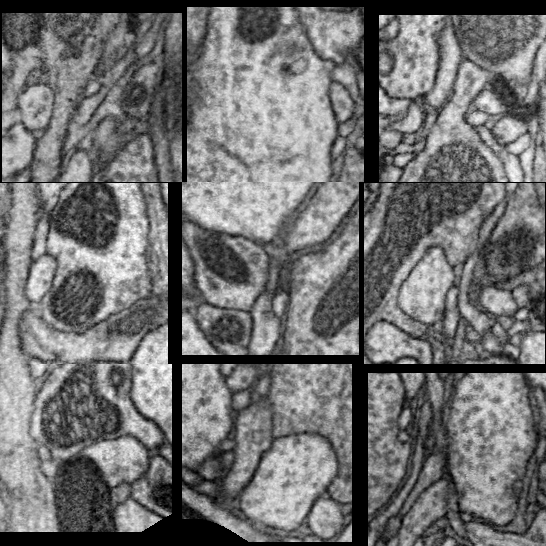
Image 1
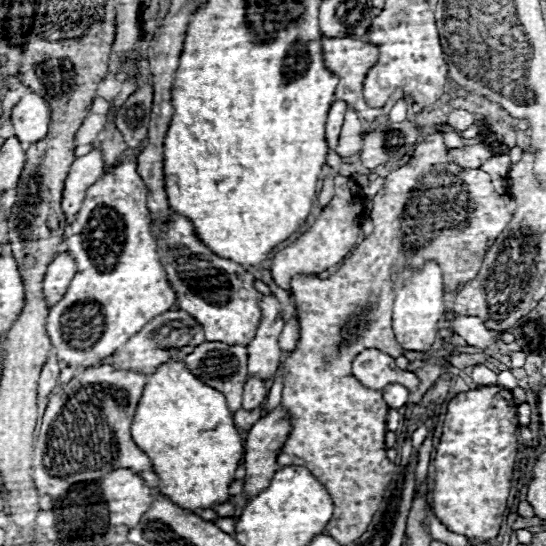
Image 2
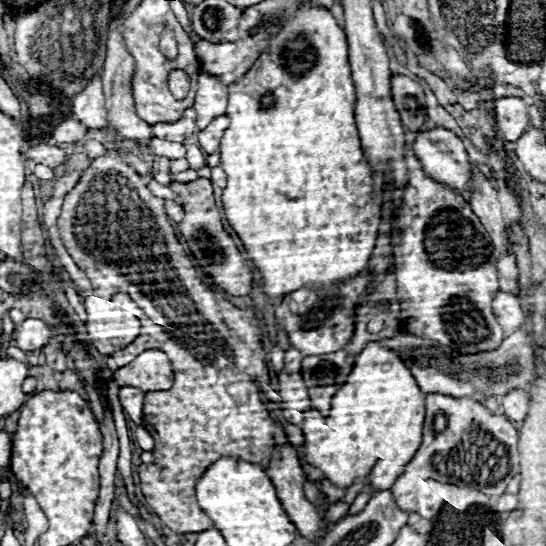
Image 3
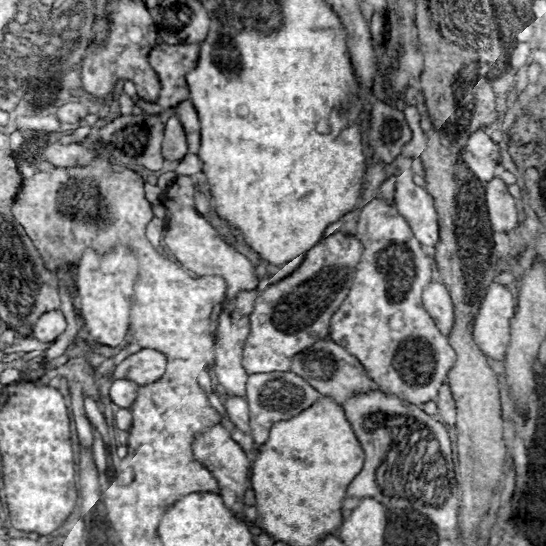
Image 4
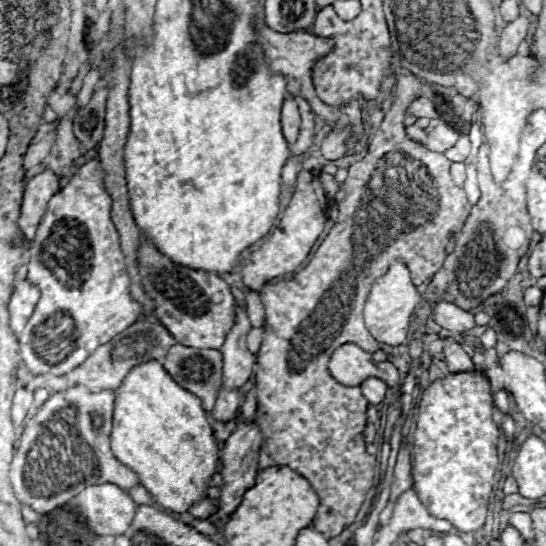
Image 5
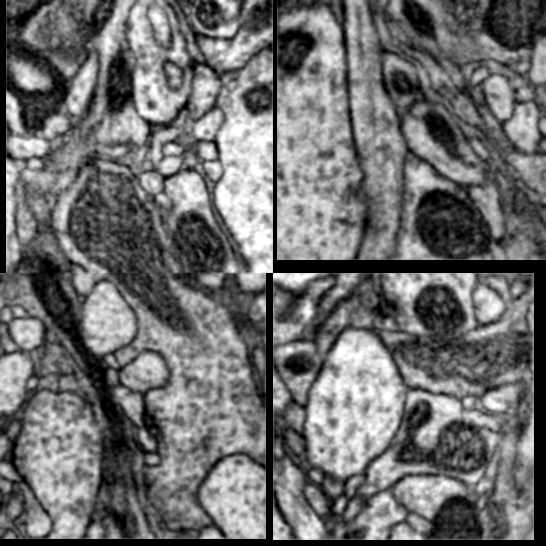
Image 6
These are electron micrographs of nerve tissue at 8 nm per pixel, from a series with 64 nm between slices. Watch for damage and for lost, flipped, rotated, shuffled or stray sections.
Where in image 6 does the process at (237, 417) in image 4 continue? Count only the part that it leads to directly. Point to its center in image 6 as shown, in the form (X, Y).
(294, 417)

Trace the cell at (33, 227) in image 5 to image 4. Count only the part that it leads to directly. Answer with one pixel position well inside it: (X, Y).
(414, 203)

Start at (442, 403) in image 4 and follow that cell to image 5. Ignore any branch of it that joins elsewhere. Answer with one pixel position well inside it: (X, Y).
(23, 402)

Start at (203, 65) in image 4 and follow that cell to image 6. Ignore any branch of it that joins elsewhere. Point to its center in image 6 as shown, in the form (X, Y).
(287, 175)

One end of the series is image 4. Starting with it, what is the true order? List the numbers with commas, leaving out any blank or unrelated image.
4, 2, 5, 1, 3, 6

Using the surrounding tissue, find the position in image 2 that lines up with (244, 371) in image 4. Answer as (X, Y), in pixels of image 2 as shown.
(253, 343)

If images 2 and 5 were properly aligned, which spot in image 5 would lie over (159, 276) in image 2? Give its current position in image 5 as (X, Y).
(126, 285)

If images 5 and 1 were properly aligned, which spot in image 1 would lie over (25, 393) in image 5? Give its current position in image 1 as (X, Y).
(42, 356)

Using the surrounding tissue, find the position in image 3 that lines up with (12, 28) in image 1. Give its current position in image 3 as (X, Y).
(538, 39)

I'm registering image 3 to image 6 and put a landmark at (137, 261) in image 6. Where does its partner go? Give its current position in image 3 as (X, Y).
(141, 267)

